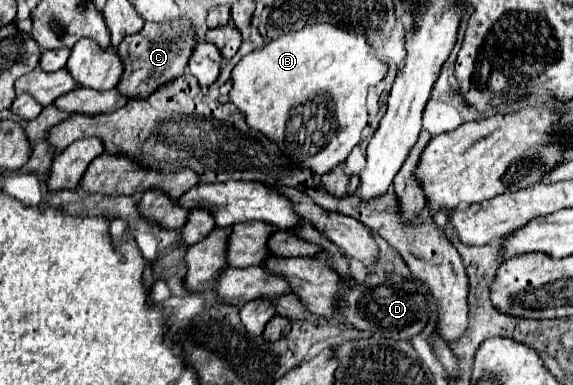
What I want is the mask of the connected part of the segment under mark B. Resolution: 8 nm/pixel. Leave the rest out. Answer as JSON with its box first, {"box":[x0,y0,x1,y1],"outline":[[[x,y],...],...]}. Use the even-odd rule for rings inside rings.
{"box":[229,23,387,177],"outline":[[[315,23],[281,35],[245,55],[231,73],[233,89],[229,97],[235,107],[245,113],[251,127],[267,133],[279,147],[287,147],[287,153],[295,153],[303,167],[309,167],[313,175],[321,177],[345,161],[351,149],[361,141],[361,133],[367,127],[369,87],[377,85],[385,75],[387,65],[371,55],[365,35],[331,23]]]}

